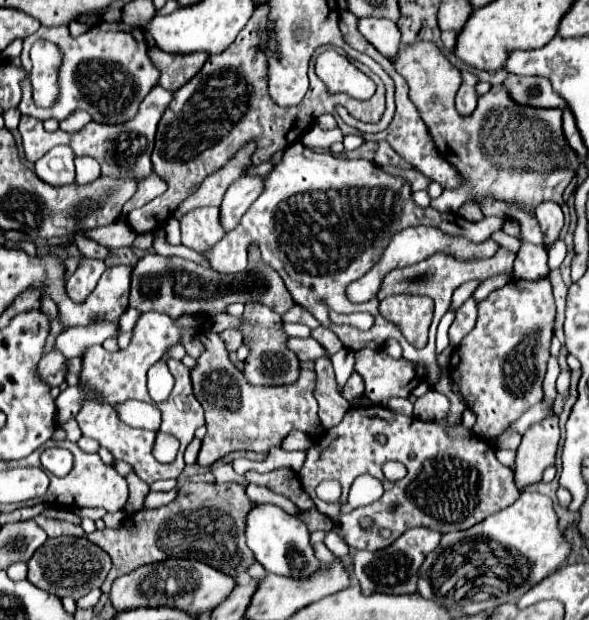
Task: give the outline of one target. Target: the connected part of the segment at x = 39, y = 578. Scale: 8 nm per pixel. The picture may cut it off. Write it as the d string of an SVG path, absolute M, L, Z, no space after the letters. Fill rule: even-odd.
M54 537L48 539L28 561L28 581L32 585L38 585L38 589L44 589L56 597L72 597L80 599L86 595L90 589L96 589L104 583L108 571L110 571L110 557L98 549L94 543L88 539L78 539L78 537Z

